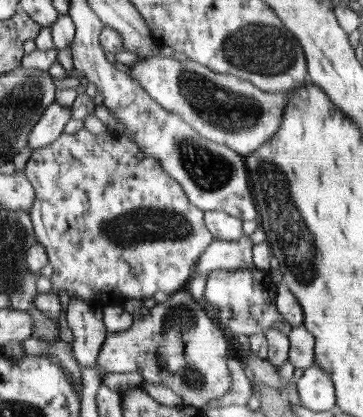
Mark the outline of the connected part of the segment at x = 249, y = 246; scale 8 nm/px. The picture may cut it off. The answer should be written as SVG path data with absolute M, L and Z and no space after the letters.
M247 221L243 222L243 236L240 237L238 240L220 240L216 239L215 242L212 242L210 247L207 247L207 250L203 252L200 256L199 264L196 264L196 276L192 276L192 278L198 277L199 275L208 274L214 272L215 270L242 270L242 269L252 269L255 264L253 263L253 248L254 243L252 243L252 239L250 239L250 235L253 234L256 229L258 228L258 222L256 221Z

